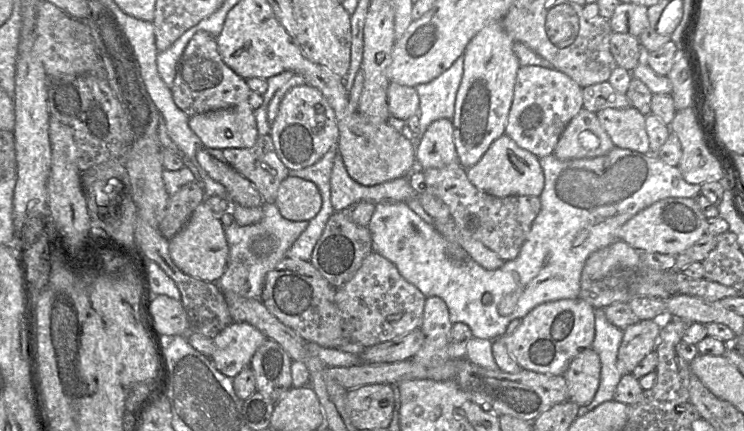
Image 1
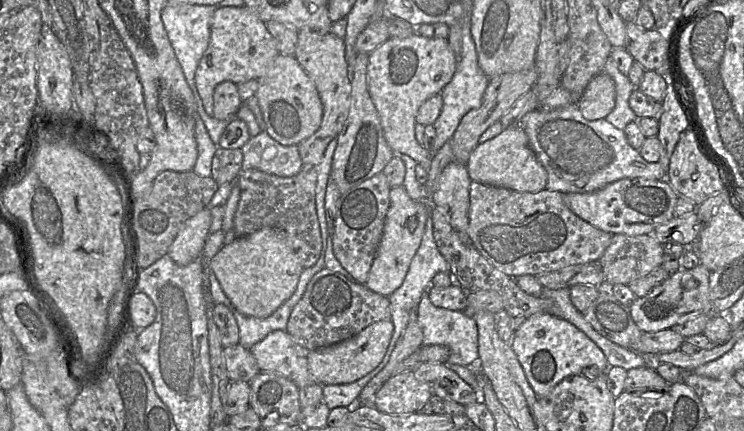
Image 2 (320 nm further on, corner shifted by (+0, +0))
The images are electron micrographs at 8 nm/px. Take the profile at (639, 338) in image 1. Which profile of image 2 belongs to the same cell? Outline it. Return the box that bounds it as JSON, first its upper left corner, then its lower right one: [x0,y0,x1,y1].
[630,264,719,332]

